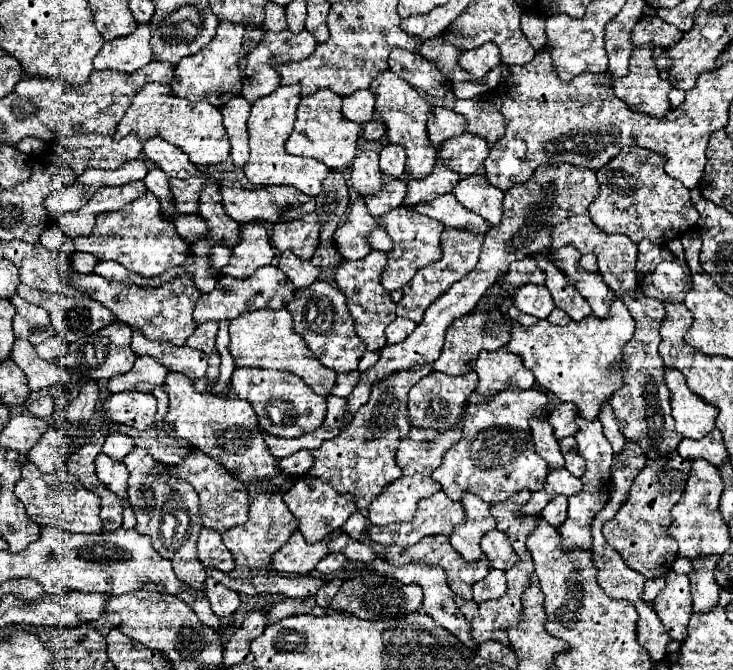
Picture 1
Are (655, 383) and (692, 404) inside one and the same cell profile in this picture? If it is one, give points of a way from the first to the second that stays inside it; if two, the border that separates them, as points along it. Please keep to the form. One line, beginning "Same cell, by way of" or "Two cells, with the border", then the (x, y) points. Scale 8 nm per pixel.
Two cells, with the border (666, 367), (665, 382), (670, 392), (675, 430), (684, 437)

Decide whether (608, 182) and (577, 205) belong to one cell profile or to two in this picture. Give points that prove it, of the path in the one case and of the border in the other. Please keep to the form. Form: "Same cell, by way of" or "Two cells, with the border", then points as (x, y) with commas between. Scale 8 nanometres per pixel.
Two cells, with the border (596, 171), (600, 190), (593, 203), (589, 206), (591, 220), (597, 225), (599, 230), (610, 235), (622, 234), (628, 236), (638, 245)

